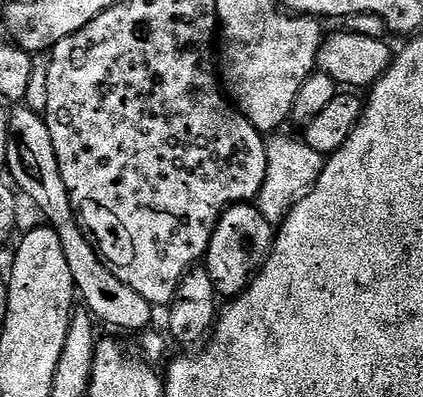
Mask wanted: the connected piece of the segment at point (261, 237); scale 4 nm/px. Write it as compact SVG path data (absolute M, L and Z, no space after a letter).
M252 203L231 205L218 219L206 258L206 268L214 287L221 298L239 297L245 292L253 277L260 272L266 259L272 253L276 241L276 229L268 222L266 215Z

